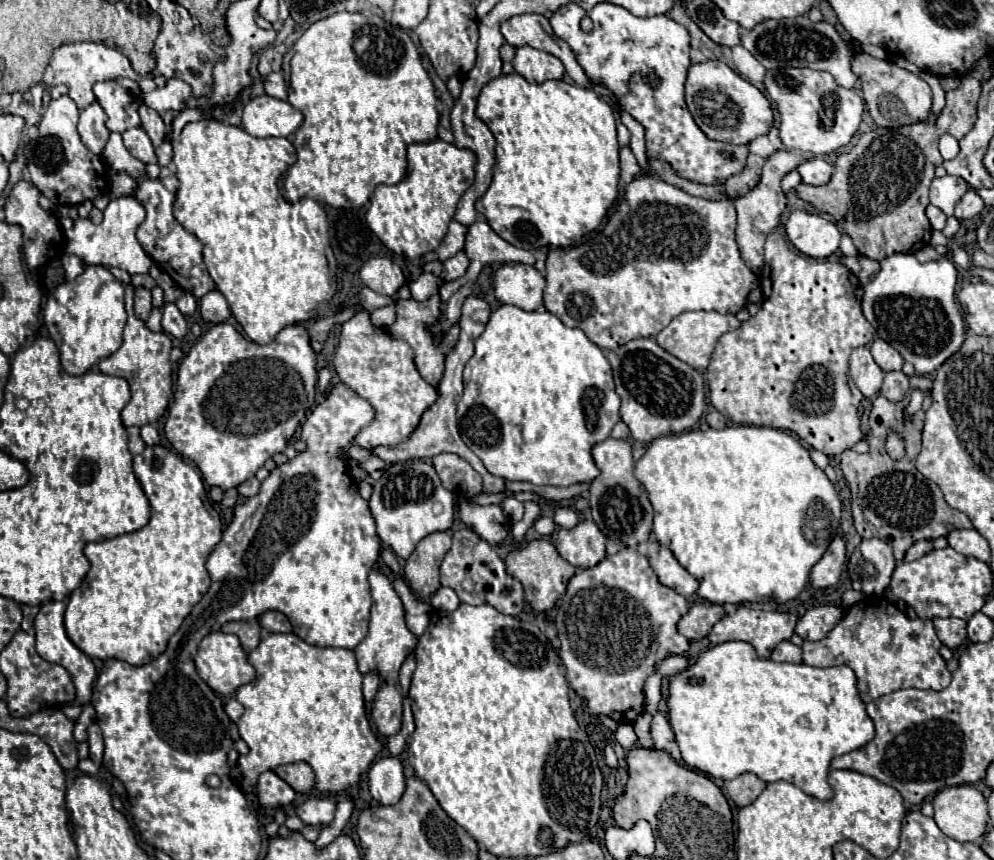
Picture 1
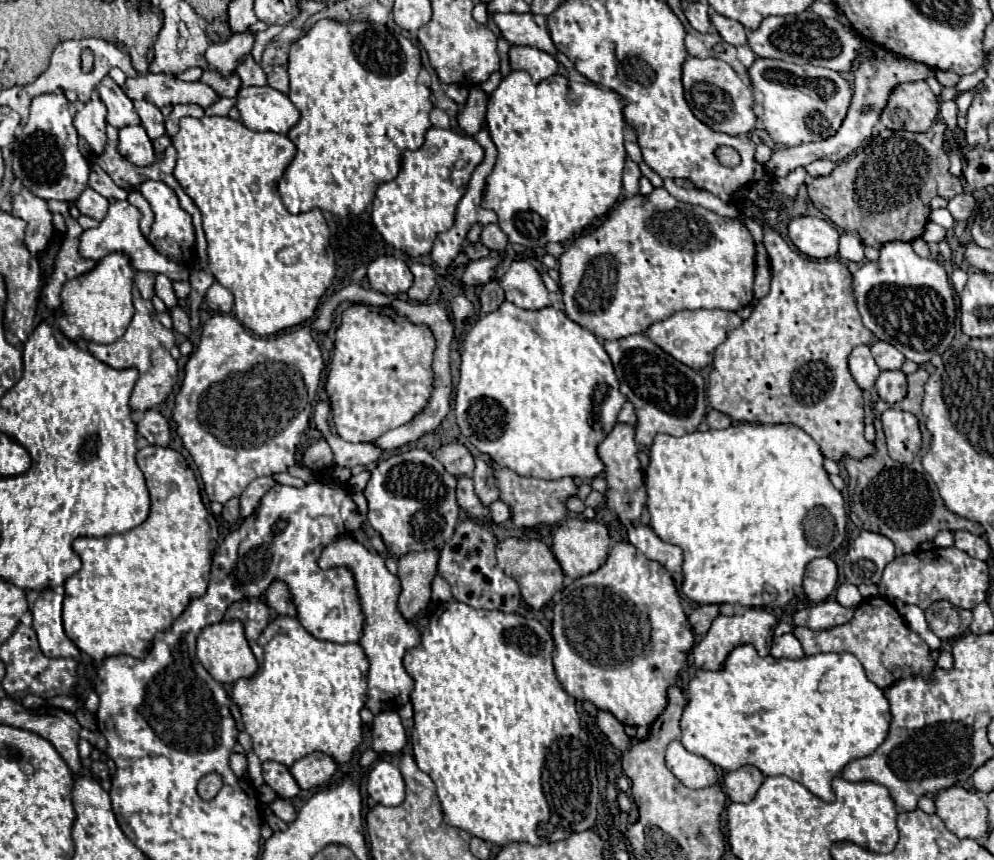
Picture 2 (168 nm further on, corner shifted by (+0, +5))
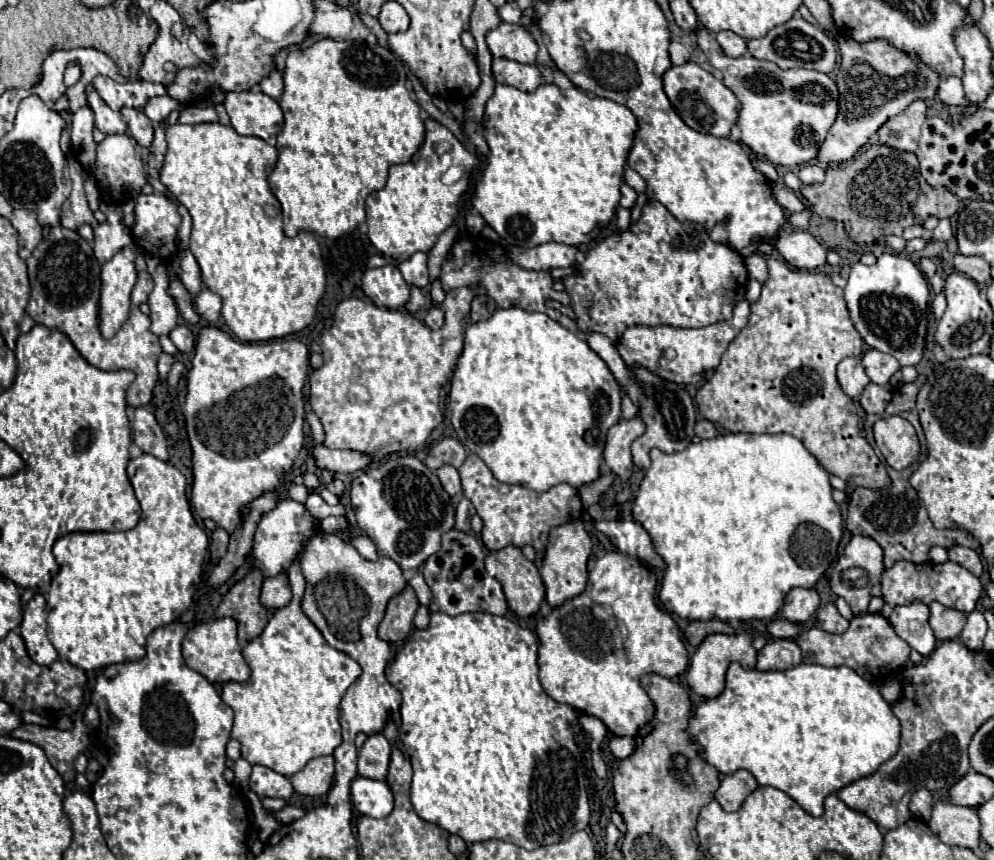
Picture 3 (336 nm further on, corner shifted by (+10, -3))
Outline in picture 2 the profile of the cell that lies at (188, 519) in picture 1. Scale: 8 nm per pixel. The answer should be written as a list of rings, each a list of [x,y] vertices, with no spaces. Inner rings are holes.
[[[146,446],[142,450],[138,450],[136,454],[136,464],[138,468],[144,472],[144,478],[146,478],[146,486],[148,486],[148,492],[150,492],[150,498],[152,498],[152,510],[150,510],[150,516],[136,528],[124,532],[124,534],[114,534],[114,536],[106,536],[106,538],[76,538],[72,548],[74,552],[82,558],[82,570],[76,572],[72,578],[66,580],[64,588],[66,588],[66,596],[64,596],[64,610],[62,610],[62,620],[64,620],[64,630],[68,634],[68,638],[84,652],[88,654],[94,662],[102,662],[106,660],[108,656],[118,656],[118,654],[128,654],[128,656],[134,656],[134,658],[142,658],[146,654],[146,650],[150,648],[152,644],[152,638],[154,634],[158,632],[166,632],[172,628],[174,620],[186,610],[186,606],[194,600],[194,598],[200,598],[206,588],[208,588],[208,580],[210,580],[210,562],[212,562],[212,552],[216,548],[216,542],[218,542],[218,522],[216,518],[206,510],[204,502],[202,502],[202,496],[200,496],[200,486],[196,482],[196,476],[192,472],[192,468],[188,466],[188,462],[184,460],[184,456],[172,448],[164,448],[164,446]]]

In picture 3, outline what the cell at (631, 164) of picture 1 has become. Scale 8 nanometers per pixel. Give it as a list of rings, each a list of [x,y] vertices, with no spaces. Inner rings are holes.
[[[622,184],[622,200],[620,200],[620,206],[630,210],[636,204],[636,198],[638,198],[638,194],[628,184]]]

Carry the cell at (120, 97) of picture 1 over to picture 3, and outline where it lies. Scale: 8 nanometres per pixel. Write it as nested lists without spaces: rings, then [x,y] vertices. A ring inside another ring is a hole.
[[[90,92],[88,94],[88,106],[92,108],[92,112],[94,112],[94,116],[96,116],[96,122],[94,122],[94,126],[100,130],[100,132],[104,132],[104,134],[124,134],[126,132],[126,122],[122,120],[122,116],[120,116],[120,112],[116,112],[116,110],[112,110],[100,96],[98,96],[98,92]]]

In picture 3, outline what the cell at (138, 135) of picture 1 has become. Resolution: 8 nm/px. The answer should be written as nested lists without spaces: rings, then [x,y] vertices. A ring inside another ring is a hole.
[[[110,134],[96,146],[94,176],[114,200],[122,200],[124,192],[140,192],[146,186],[144,164],[130,134]]]

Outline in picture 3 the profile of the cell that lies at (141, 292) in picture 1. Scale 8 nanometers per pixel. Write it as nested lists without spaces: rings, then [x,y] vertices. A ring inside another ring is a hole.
[[[140,272],[138,274],[138,282],[136,282],[134,290],[132,290],[132,304],[138,306],[142,302],[148,302],[148,294],[152,292],[152,288],[154,288],[152,276],[148,272]]]

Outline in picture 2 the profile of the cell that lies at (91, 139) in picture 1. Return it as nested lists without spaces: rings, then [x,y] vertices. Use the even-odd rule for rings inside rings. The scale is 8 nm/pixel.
[[[98,92],[92,94],[90,102],[82,104],[74,116],[74,126],[78,134],[90,144],[96,154],[102,154],[106,144],[106,106],[102,104]]]

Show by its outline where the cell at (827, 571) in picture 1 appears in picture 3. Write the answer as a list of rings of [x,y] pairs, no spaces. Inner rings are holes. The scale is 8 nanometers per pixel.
[[[794,588],[784,598],[780,614],[788,622],[804,624],[804,622],[808,622],[814,616],[814,612],[816,612],[818,606],[820,606],[820,598],[818,598],[818,594],[816,594],[814,588],[810,588],[810,590],[806,590],[806,588]]]

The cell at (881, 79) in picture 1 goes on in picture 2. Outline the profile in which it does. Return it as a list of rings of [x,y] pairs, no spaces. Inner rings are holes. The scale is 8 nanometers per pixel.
[[[924,80],[898,84],[890,92],[880,122],[890,130],[926,132],[938,116],[938,100]]]

